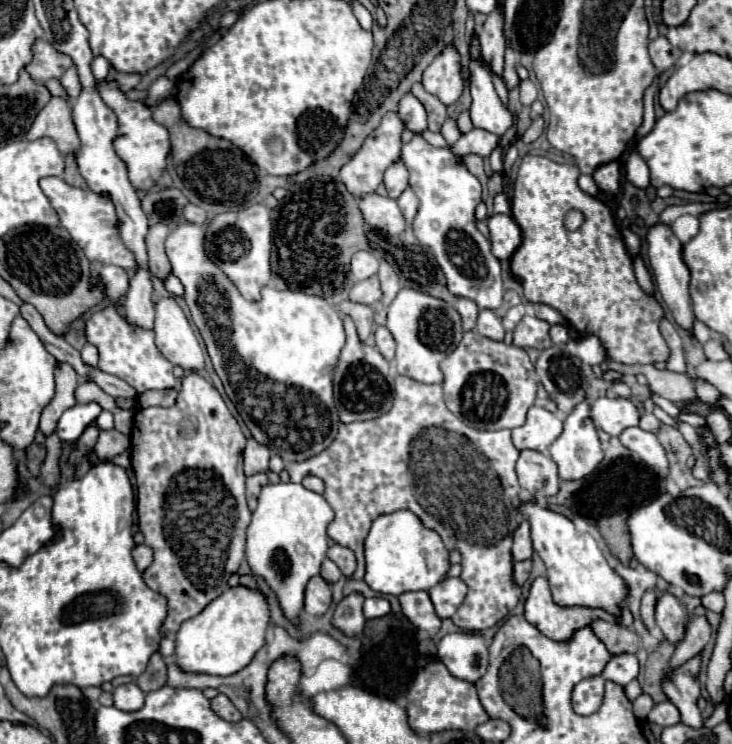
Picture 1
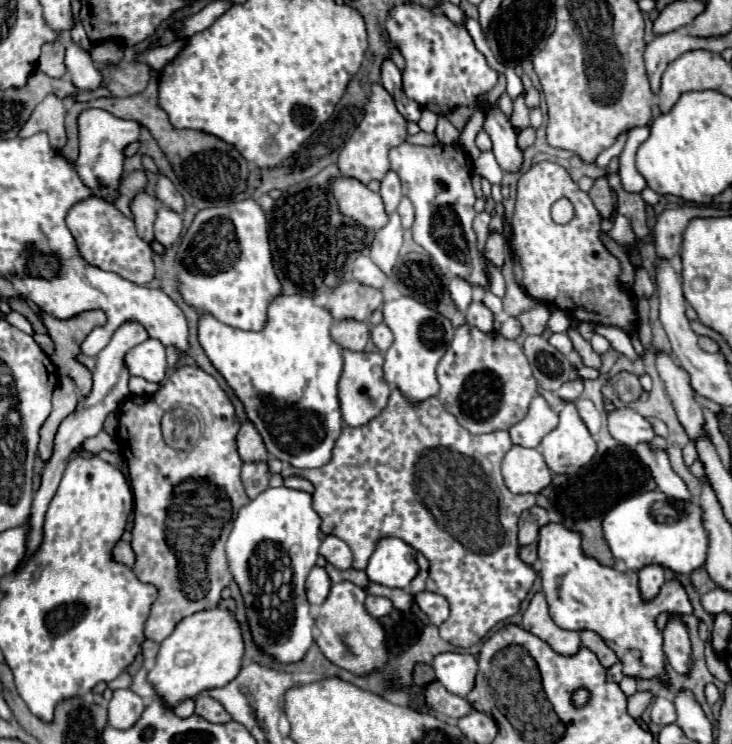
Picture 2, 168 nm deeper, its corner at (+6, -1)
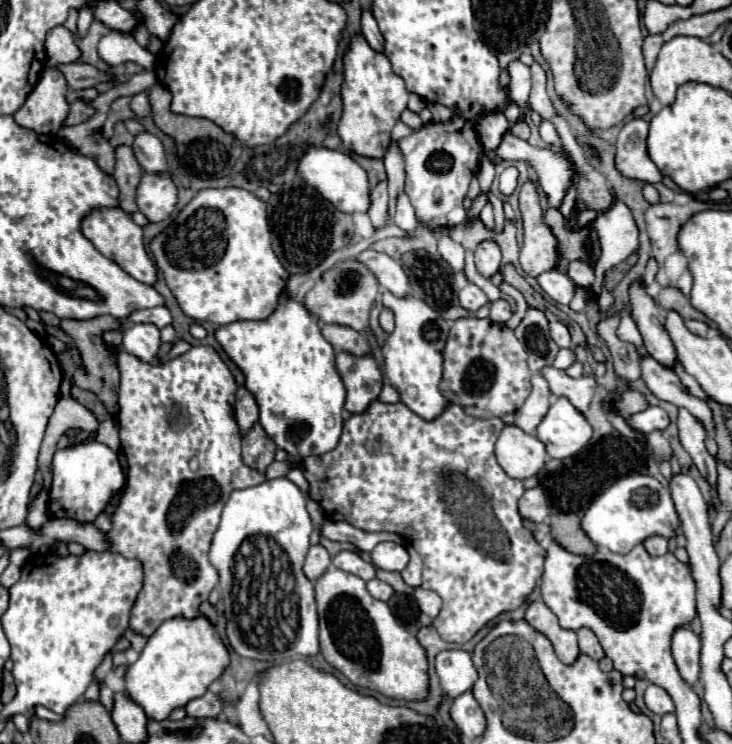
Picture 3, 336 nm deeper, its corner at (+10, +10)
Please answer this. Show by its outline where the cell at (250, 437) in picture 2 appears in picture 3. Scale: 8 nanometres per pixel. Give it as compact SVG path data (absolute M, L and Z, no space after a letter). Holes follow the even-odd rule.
M238 388L236 392L236 422L238 422L240 434L246 434L258 422L256 400L246 388Z

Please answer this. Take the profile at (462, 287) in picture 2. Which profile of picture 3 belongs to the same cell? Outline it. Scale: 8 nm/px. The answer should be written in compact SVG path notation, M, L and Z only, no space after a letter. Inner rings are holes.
M440 236L438 250L454 272L464 272L464 248L450 236Z

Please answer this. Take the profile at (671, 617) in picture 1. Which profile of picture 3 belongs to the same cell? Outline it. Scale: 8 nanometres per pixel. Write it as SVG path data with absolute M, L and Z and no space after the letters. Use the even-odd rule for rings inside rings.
M676 628L672 634L672 658L688 684L700 676L700 638L690 628Z

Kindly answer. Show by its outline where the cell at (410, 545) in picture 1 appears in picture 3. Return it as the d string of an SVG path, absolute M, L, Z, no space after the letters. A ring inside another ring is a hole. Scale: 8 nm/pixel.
M380 542L372 552L372 564L380 570L402 572L410 560L408 550L396 542Z

